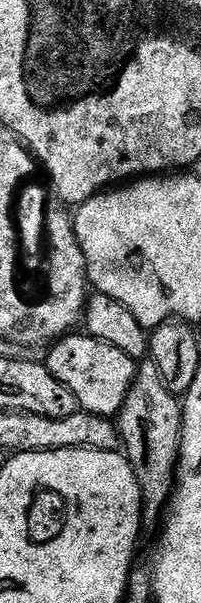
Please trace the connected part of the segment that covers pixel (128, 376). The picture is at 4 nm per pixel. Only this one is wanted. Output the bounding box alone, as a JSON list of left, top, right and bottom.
[43,333,138,417]

